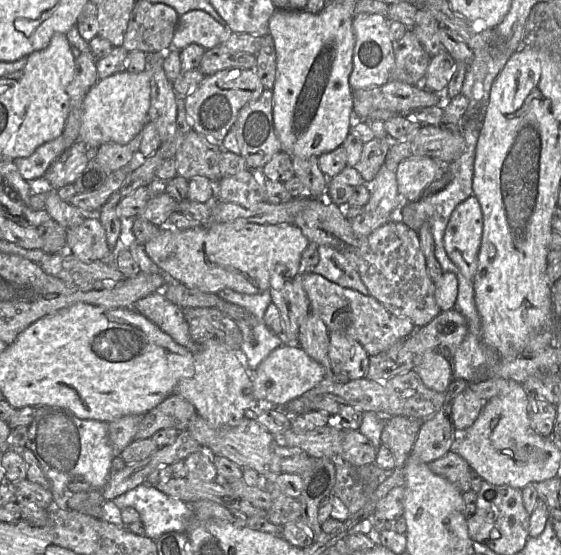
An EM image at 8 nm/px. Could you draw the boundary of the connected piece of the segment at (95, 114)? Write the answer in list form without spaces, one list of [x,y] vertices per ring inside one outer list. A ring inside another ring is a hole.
[[[147,55],[146,67],[141,73],[132,74],[123,71],[100,79],[84,98],[78,140],[84,142],[89,148],[95,149],[104,143],[126,144],[130,142],[148,122],[151,78],[152,67]]]

